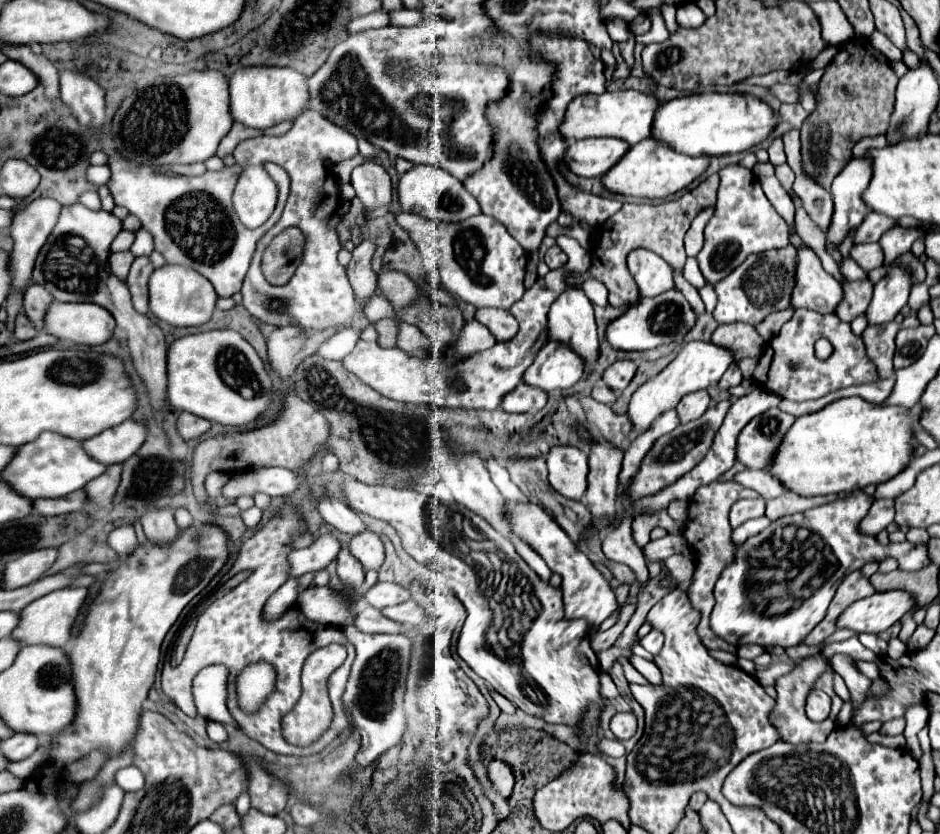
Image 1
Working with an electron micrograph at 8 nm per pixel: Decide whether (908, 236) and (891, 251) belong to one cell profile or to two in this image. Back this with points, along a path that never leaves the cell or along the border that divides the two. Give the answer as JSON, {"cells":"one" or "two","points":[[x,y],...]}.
{"cells":"one","points":[[904,245]]}

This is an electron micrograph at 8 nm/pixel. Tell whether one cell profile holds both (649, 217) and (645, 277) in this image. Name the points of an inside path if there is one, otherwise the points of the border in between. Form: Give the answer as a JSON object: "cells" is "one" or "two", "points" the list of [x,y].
{"cells":"two","points":[[640,299],[637,283],[632,278],[627,265],[627,256],[632,250],[644,248],[664,258],[674,268],[674,271],[677,272],[676,287]]}

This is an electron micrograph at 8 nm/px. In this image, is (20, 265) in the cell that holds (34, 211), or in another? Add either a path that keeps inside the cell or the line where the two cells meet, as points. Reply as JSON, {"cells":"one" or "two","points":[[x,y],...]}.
{"cells":"one","points":[[22,238]]}

